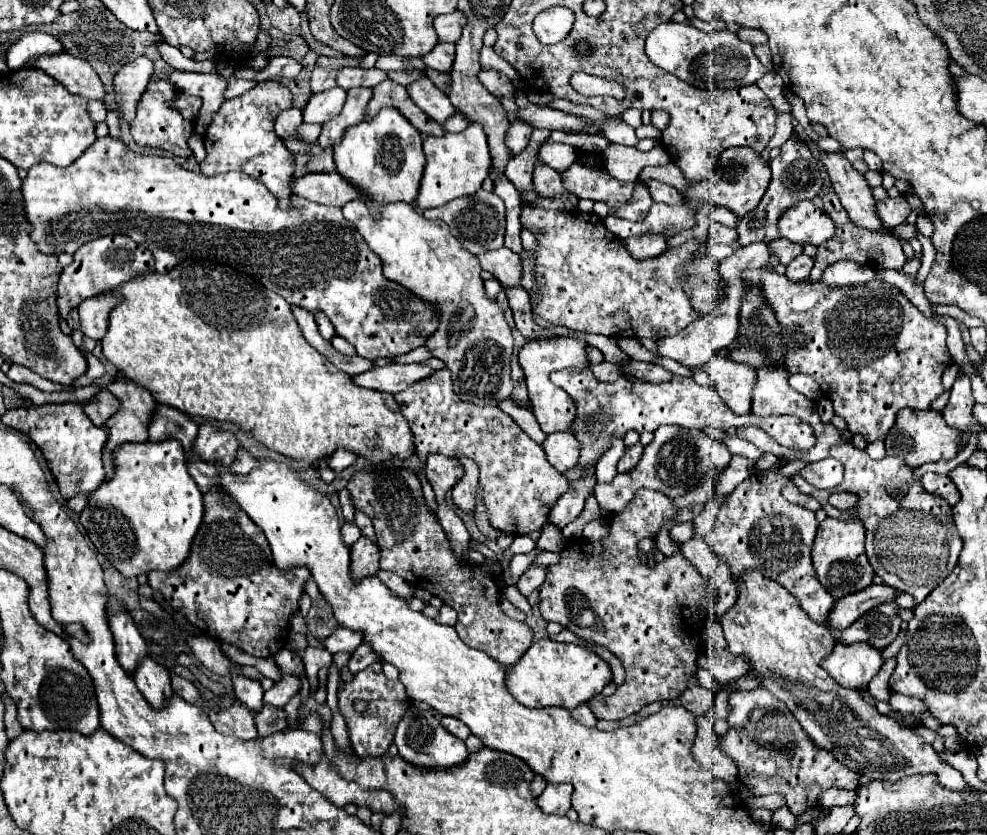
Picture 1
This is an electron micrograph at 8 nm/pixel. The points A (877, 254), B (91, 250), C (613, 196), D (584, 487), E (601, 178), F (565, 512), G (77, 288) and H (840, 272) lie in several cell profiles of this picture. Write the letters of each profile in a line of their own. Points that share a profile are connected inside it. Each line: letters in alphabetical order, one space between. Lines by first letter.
A
B G
C E
D F
H

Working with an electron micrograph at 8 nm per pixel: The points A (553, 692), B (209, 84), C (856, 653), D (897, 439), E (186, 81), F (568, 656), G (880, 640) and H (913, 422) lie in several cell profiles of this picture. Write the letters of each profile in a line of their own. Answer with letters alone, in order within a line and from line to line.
A F
B E
C
D H
G

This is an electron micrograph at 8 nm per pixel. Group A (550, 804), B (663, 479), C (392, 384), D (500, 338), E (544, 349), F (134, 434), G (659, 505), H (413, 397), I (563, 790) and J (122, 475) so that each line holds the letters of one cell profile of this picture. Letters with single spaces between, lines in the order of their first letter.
A I
B
C
D
E
F
G
H
J

